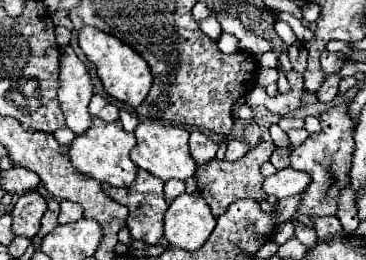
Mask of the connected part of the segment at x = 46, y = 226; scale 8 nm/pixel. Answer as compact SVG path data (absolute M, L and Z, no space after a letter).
M49 198L49 206L47 206L47 212L41 220L41 230L37 232L37 240L45 238L51 230L55 230L55 226L59 224L57 222L57 212L59 212L59 202L55 198Z

